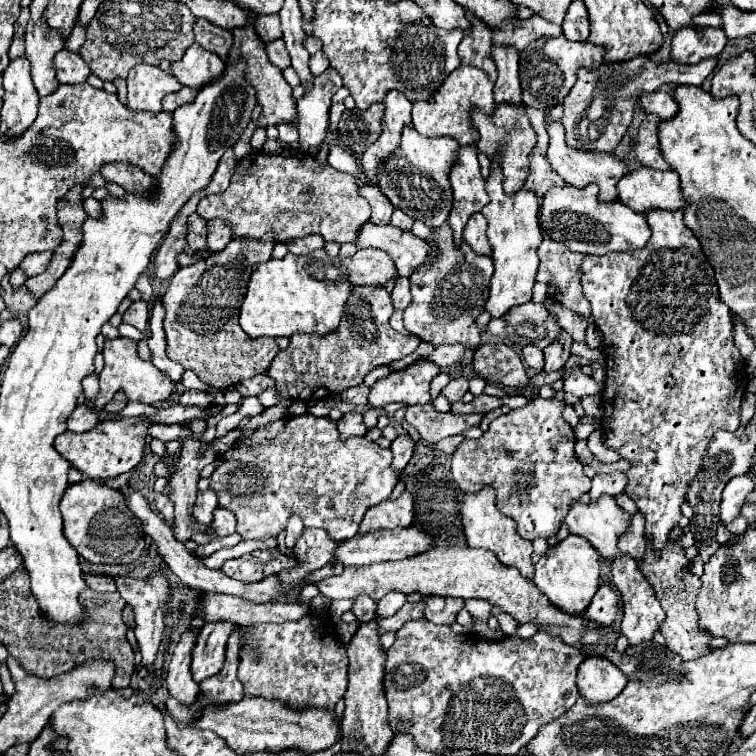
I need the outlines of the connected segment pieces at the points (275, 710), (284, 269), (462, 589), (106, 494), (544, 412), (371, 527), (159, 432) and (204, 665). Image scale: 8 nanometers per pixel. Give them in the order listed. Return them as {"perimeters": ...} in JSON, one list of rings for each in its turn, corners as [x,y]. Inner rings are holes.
{"perimeters":[[[[243,697],[239,703],[223,705],[217,709],[205,709],[205,713],[195,719],[197,703],[189,709],[185,709],[179,701],[167,699],[167,709],[173,715],[173,719],[181,725],[193,725],[195,729],[211,729],[219,737],[231,745],[233,751],[239,755],[255,753],[255,751],[281,751],[281,749],[301,749],[307,755],[323,751],[333,747],[341,739],[341,723],[335,711],[331,709],[291,709],[289,705],[275,701],[275,699],[261,699],[261,697]]],[[[317,249],[307,255],[287,255],[281,261],[271,259],[261,263],[249,279],[239,323],[253,339],[263,335],[289,339],[295,333],[327,335],[337,331],[351,293],[353,285],[349,283],[347,269],[341,269],[341,265],[335,263],[331,265],[331,257],[325,249]]],[[[435,547],[429,553],[407,557],[405,561],[389,561],[367,567],[345,567],[341,575],[317,583],[317,589],[329,599],[351,599],[365,593],[373,601],[379,601],[389,591],[401,591],[405,595],[421,593],[423,597],[441,595],[461,599],[483,599],[495,607],[501,607],[519,625],[535,623],[539,631],[545,631],[551,637],[559,637],[561,641],[577,649],[583,649],[579,641],[581,635],[585,635],[585,629],[595,627],[589,625],[589,621],[581,621],[579,617],[563,613],[561,609],[549,605],[549,601],[545,601],[545,595],[537,589],[533,581],[525,581],[521,573],[517,573],[517,569],[501,565],[493,553],[471,547]]],[[[85,479],[77,485],[69,485],[61,501],[61,515],[65,537],[73,549],[89,563],[133,563],[145,549],[141,523],[129,511],[125,497],[105,483]]],[[[557,393],[555,399],[541,399],[535,397],[529,405],[521,409],[513,409],[507,415],[491,421],[487,433],[481,439],[465,439],[451,461],[451,473],[461,491],[477,493],[483,487],[493,487],[497,493],[497,507],[503,515],[511,517],[517,523],[517,533],[523,539],[537,539],[537,537],[553,537],[557,535],[565,515],[569,513],[571,503],[579,501],[583,493],[589,491],[591,479],[583,475],[583,465],[577,461],[575,455],[575,433],[569,423],[563,421],[563,393]]],[[[403,491],[397,501],[383,501],[373,505],[360,523],[359,533],[369,533],[377,529],[395,529],[409,527],[413,523],[413,497],[409,491]]],[[[151,425],[147,429],[147,437],[159,439],[159,441],[173,441],[179,439],[181,427],[179,425]]],[[[207,623],[195,643],[191,653],[191,675],[195,683],[201,683],[207,677],[213,677],[221,671],[225,661],[227,637],[235,629],[233,623]]]]}

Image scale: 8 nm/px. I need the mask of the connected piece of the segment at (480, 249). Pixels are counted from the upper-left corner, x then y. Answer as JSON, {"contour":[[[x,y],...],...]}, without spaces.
{"contour":[[[475,213],[465,227],[465,243],[479,255],[491,255],[491,245],[487,241],[487,221],[481,213]]]}

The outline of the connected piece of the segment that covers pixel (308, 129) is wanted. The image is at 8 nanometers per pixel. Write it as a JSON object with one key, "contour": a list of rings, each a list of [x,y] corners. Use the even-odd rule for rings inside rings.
{"contour":[[[329,67],[325,73],[313,79],[313,87],[297,101],[297,131],[301,141],[299,149],[303,153],[307,153],[307,149],[313,145],[323,143],[329,125],[331,97],[341,85],[339,73]]]}

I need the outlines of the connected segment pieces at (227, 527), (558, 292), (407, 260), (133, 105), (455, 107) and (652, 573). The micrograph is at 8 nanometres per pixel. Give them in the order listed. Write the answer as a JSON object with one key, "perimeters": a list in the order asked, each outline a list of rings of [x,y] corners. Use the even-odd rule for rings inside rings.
{"perimeters":[[[[223,507],[215,509],[215,513],[213,513],[213,527],[215,527],[217,535],[231,535],[231,533],[235,533],[235,525],[237,525],[237,519],[235,519],[235,515],[229,509],[223,509]]],[[[547,231],[543,233],[543,241],[541,241],[541,245],[539,245],[537,251],[539,251],[539,259],[541,259],[539,273],[537,273],[537,281],[547,285],[547,295],[553,301],[561,303],[563,307],[569,307],[577,315],[587,317],[591,313],[591,309],[589,309],[589,303],[585,301],[585,297],[581,293],[581,275],[583,275],[581,273],[581,263],[585,259],[585,255],[583,253],[575,253],[575,251],[567,249],[563,243],[551,239]]],[[[371,221],[361,229],[357,247],[375,247],[389,253],[401,277],[411,277],[431,255],[431,245],[413,233],[405,233],[393,225],[375,225]]],[[[137,65],[129,71],[127,77],[129,87],[129,109],[133,111],[161,111],[161,99],[167,93],[175,93],[181,89],[181,83],[173,77],[161,71],[159,67],[151,65]]],[[[461,65],[447,77],[445,85],[441,85],[441,89],[433,95],[433,101],[413,103],[413,127],[427,137],[451,137],[459,145],[473,145],[479,141],[479,133],[471,123],[473,109],[481,109],[483,113],[493,115],[493,83],[485,77],[485,73],[481,73],[481,69]]],[[[675,527],[671,531],[671,537],[675,539],[673,543],[669,543],[663,553],[655,555],[651,551],[651,543],[647,541],[647,555],[645,559],[641,561],[641,571],[643,575],[647,577],[647,581],[651,583],[651,587],[655,589],[655,595],[665,611],[665,621],[661,623],[661,633],[665,635],[667,639],[667,647],[677,653],[681,659],[697,659],[697,657],[703,657],[707,651],[709,651],[709,641],[711,637],[703,633],[703,629],[699,629],[699,613],[695,609],[695,597],[699,593],[699,587],[701,587],[701,581],[689,571],[689,559],[685,557],[685,549],[681,547],[681,529]]]]}

